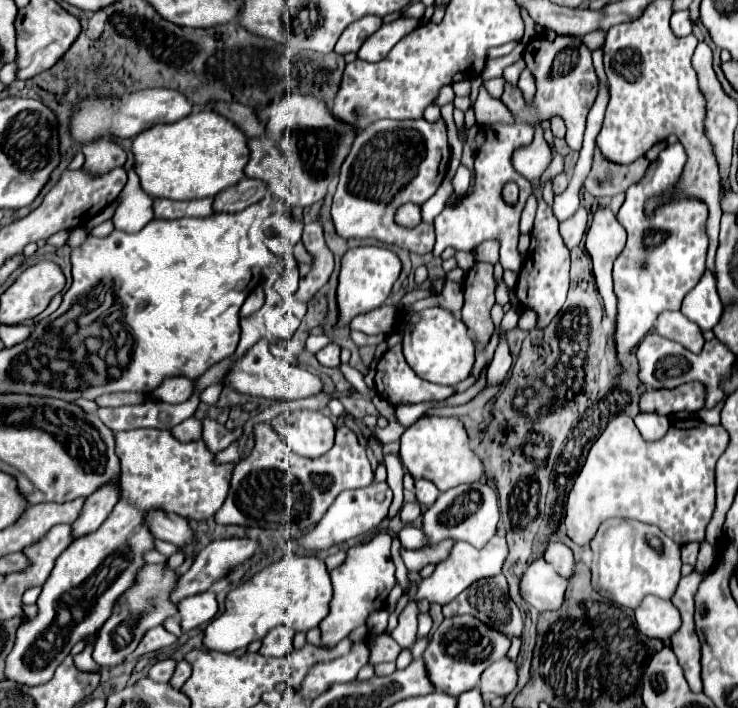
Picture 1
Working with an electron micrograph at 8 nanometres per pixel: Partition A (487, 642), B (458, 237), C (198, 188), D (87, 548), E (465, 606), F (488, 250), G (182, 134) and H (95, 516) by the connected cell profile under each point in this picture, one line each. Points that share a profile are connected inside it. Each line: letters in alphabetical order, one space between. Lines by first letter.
A
B
C G
D
E
F
H

